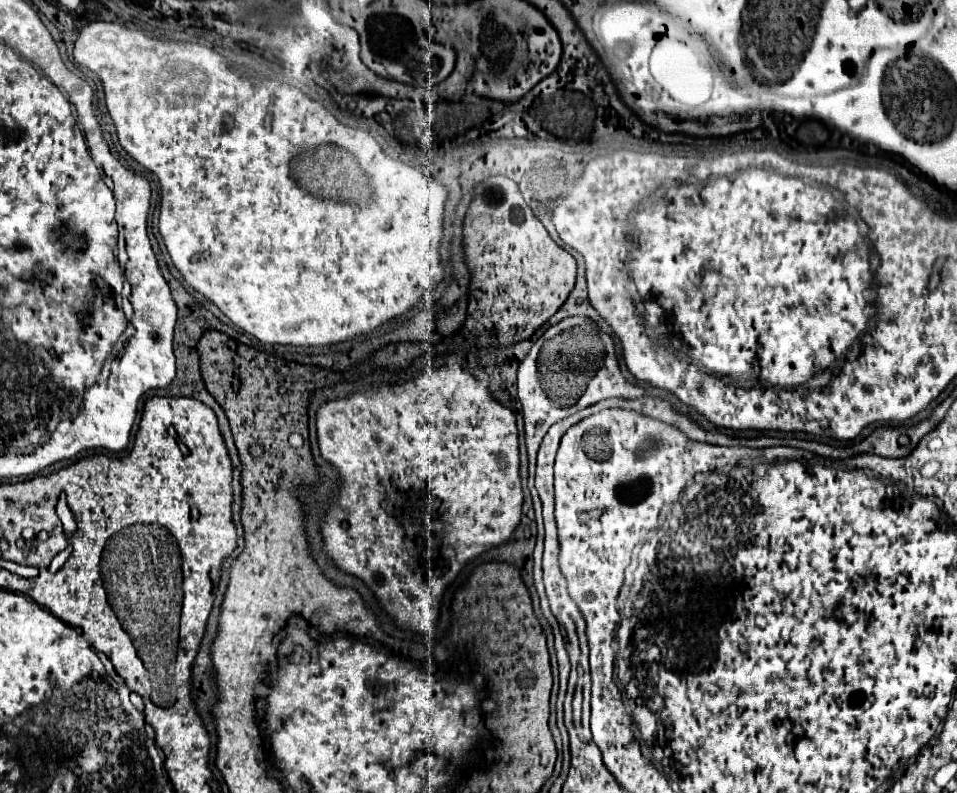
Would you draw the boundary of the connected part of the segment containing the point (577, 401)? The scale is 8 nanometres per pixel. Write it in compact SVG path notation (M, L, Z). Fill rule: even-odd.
M583 315L561 319L559 323L551 325L535 341L535 345L531 347L531 351L527 353L527 357L521 361L521 365L517 369L517 385L519 385L519 401L523 405L525 441L527 441L527 451L529 451L529 489L531 489L533 507L535 507L535 515L537 515L537 529L539 529L537 545L535 545L535 587L537 587L537 593L541 599L543 617L549 621L549 625L553 629L557 663L559 663L559 681L561 681L561 689L565 689L567 679L569 679L569 655L565 651L557 619L549 611L549 603L545 597L543 581L541 581L541 555L543 555L545 533L543 533L543 519L541 519L541 499L533 487L537 449L539 449L541 439L547 433L547 429L553 423L565 419L567 415L573 415L575 411L581 411L581 409L585 409L585 407L589 407L601 399L607 399L607 397L635 399L635 397L641 397L645 391L643 391L643 387L629 383L623 377L623 373L619 369L617 355L615 355L613 337L607 335L605 331L601 331L595 321L591 321L589 317L583 317ZM581 383L585 383L583 389L581 389Z

